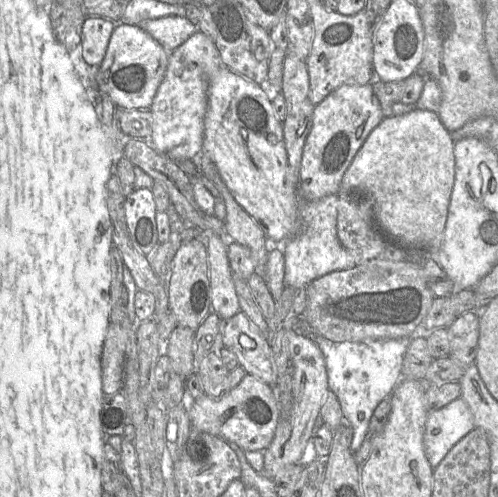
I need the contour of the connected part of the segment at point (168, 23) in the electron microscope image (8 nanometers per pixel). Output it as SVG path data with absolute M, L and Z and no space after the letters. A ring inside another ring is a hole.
M182 16L148 19L140 22L138 26L169 53L198 31L197 26Z

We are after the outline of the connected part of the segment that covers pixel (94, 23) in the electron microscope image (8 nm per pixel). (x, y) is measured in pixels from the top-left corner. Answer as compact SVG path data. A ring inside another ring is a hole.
M98 16L86 17L80 45L83 59L88 65L99 67L102 63L114 28L112 20Z

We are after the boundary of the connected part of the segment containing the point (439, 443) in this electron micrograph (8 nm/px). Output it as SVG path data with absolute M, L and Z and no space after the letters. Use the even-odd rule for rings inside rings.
M461 396L446 406L429 412L423 445L431 467L436 468L450 449L473 428L473 414Z

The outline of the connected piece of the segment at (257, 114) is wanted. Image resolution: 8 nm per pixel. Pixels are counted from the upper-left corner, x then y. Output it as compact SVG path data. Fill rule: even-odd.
M220 67L208 87L201 153L207 154L213 160L237 203L261 227L272 245L281 245L292 237L297 229L298 192L289 180L282 123L276 118L272 103L261 84L227 67Z

